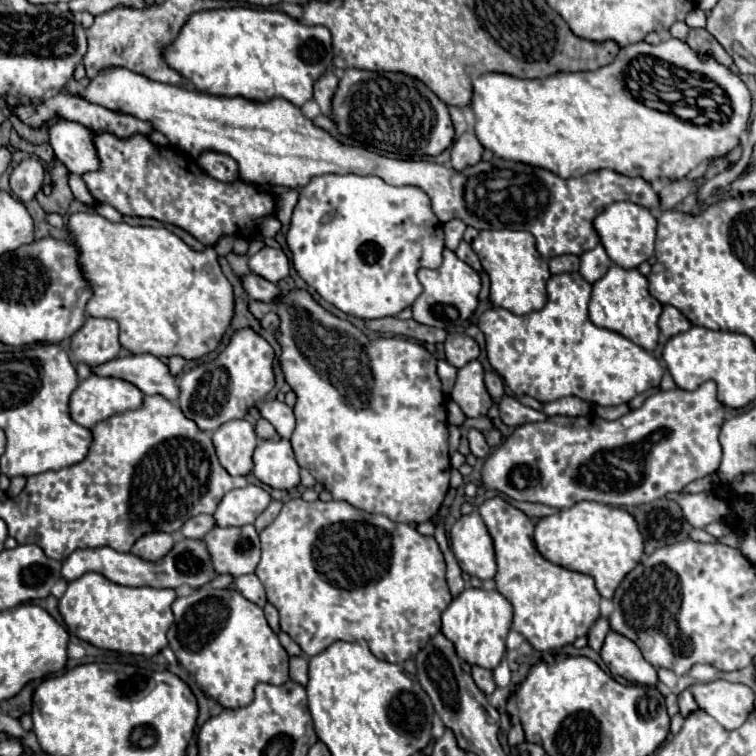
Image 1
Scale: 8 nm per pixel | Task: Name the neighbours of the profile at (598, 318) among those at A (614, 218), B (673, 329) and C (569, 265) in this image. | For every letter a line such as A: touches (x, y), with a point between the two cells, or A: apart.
A: touches (624, 267)
B: touches (657, 322)
C: apart

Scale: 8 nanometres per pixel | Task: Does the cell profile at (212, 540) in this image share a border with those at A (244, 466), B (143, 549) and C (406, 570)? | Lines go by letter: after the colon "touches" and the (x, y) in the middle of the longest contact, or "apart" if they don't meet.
A: apart
B: apart
C: touches (260, 552)

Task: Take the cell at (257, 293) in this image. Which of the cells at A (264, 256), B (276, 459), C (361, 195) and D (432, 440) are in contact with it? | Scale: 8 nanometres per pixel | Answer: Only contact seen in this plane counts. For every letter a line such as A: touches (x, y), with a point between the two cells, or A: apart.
A: touches (263, 278)
B: apart
C: apart
D: touches (276, 298)

